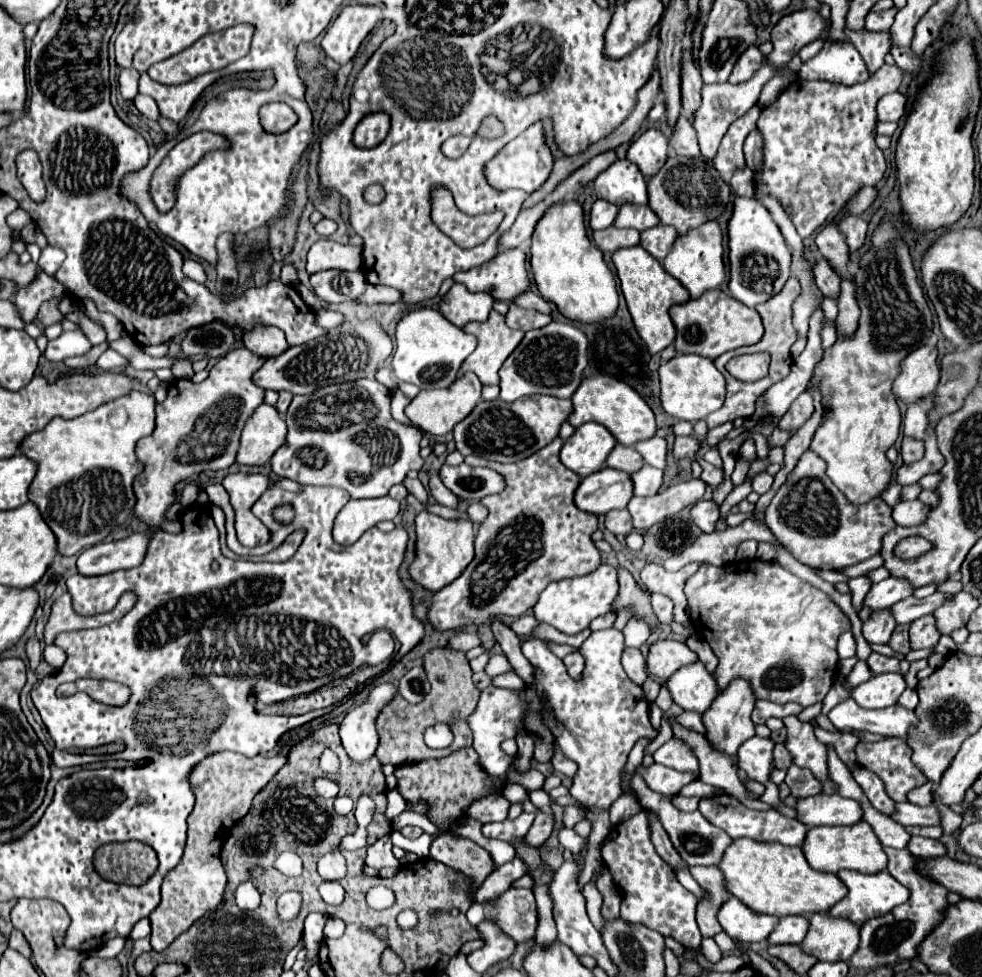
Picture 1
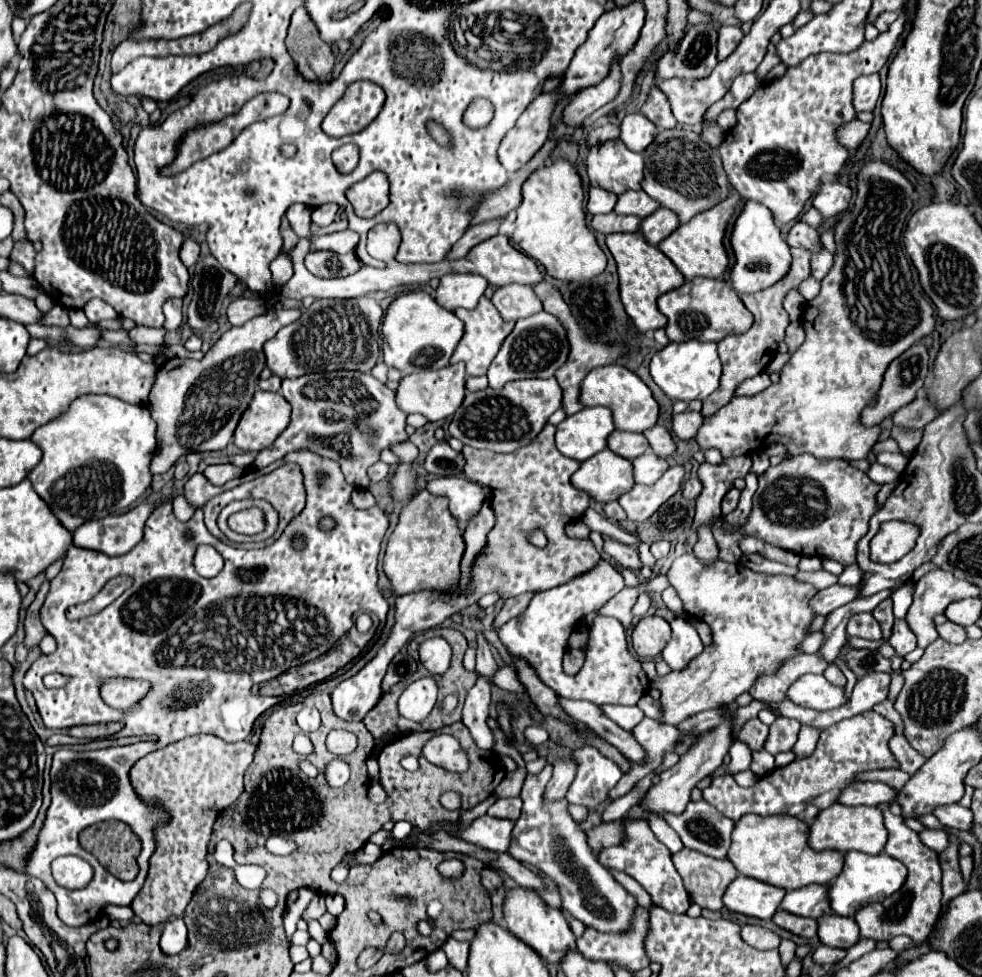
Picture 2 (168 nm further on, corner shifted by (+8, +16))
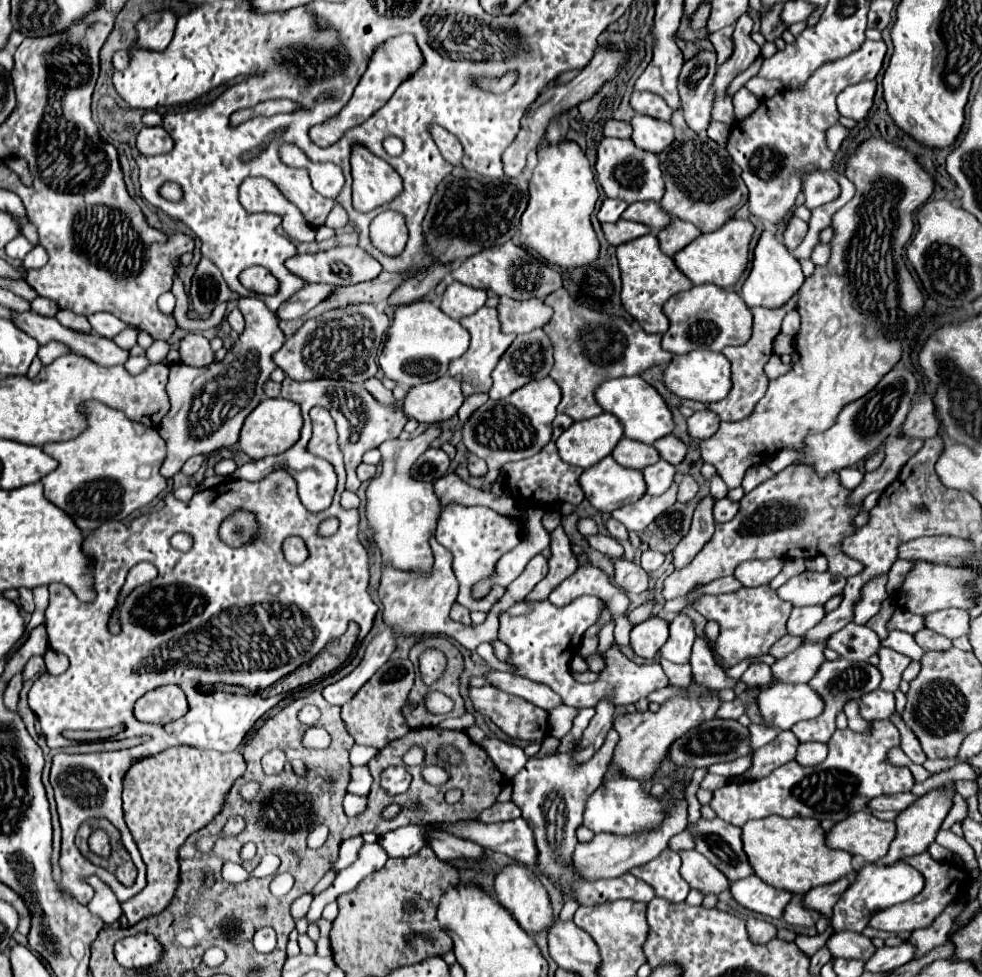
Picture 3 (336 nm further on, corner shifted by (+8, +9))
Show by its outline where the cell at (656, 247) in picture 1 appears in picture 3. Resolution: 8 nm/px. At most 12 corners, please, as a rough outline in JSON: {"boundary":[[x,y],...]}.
{"boundary":[[673,219],[657,233],[661,251],[673,257],[699,235],[687,221]]}

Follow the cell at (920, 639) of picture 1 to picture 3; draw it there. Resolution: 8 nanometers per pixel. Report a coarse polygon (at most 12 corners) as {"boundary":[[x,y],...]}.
{"boundary":[[889,647],[879,649],[881,689],[897,691],[911,663]]}

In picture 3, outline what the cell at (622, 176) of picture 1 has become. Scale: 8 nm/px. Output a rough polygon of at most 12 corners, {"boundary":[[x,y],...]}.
{"boundary":[[601,139],[595,173],[607,197],[663,197],[657,155]]}

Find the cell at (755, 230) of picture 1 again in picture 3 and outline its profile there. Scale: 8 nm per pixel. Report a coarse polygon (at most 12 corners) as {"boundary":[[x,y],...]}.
{"boundary":[[765,229],[741,287],[747,307],[781,307],[805,277]]}

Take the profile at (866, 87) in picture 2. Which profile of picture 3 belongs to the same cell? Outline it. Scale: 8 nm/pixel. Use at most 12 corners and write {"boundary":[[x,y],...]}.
{"boundary":[[875,81],[847,87],[839,97],[839,113],[861,121],[867,117]]}

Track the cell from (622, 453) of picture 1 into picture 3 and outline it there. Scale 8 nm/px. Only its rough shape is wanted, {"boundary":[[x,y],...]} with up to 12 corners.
{"boundary":[[623,437],[611,455],[619,465],[643,469],[661,459],[653,445]]}

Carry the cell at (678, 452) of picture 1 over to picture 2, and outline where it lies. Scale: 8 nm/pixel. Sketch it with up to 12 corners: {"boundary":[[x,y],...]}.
{"boundary":[[701,412],[673,416],[673,432],[681,440],[695,438]]}

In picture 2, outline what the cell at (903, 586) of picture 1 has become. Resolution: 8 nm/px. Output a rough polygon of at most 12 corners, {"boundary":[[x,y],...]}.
{"boundary":[[829,586],[811,598],[811,610],[827,616],[855,600],[857,586]]}

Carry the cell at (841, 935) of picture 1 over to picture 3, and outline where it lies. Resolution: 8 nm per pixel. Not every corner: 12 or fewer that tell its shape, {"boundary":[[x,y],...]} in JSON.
{"boundary":[[833,933],[827,949],[833,957],[867,961],[873,943],[861,933]]}

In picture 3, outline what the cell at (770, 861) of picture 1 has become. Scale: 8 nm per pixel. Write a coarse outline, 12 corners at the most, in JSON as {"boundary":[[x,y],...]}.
{"boundary":[[817,819],[743,825],[753,873],[803,895],[853,875]]}

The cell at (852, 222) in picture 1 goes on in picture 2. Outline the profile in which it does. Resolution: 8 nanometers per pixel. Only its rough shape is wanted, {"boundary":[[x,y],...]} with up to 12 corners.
{"boundary":[[823,182],[813,206],[825,220],[847,210],[851,188]]}

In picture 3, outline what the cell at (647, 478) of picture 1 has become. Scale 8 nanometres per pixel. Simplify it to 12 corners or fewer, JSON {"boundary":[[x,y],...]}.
{"boundary":[[667,461],[645,467],[643,479],[649,495],[661,495],[675,477]]}

